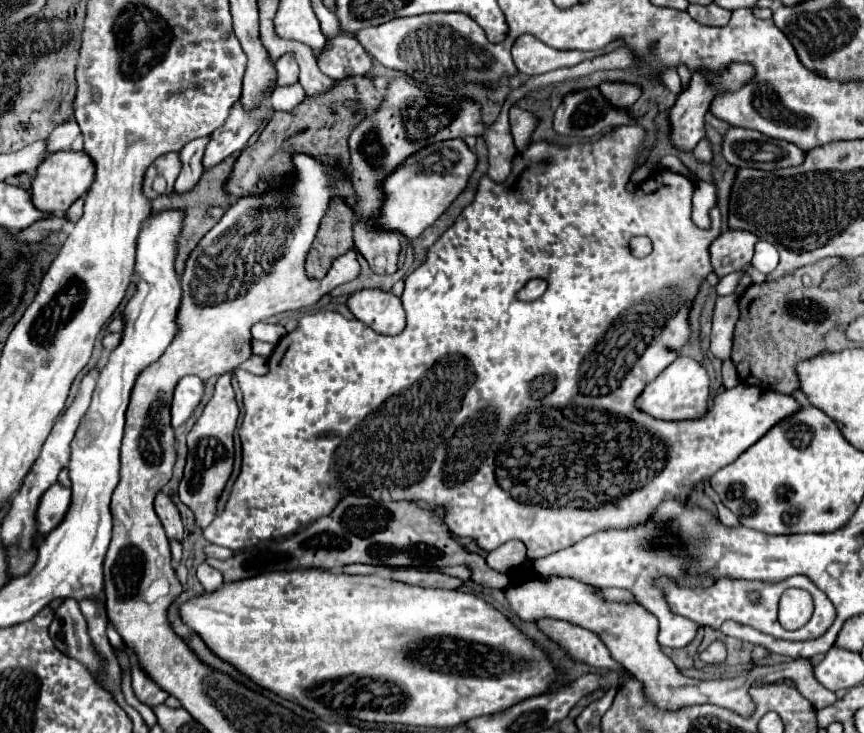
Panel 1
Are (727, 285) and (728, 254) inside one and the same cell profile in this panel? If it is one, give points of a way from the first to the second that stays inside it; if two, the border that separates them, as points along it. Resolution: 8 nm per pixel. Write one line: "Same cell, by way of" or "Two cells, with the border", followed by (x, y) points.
Two cells, with the border (721, 279), (727, 276), (728, 274), (737, 271), (745, 272)

